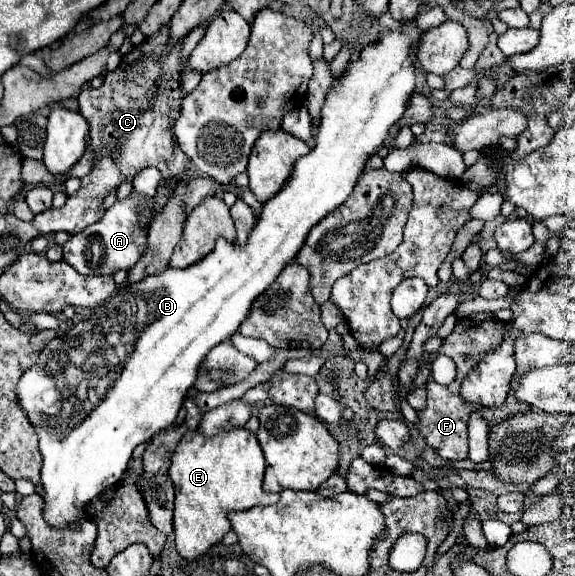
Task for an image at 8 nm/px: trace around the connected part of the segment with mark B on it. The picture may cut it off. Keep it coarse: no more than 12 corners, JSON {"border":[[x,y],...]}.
{"border":[[416,18],[332,84],[244,246],[118,286],[16,400],[62,528],[176,420],[416,90]]}

